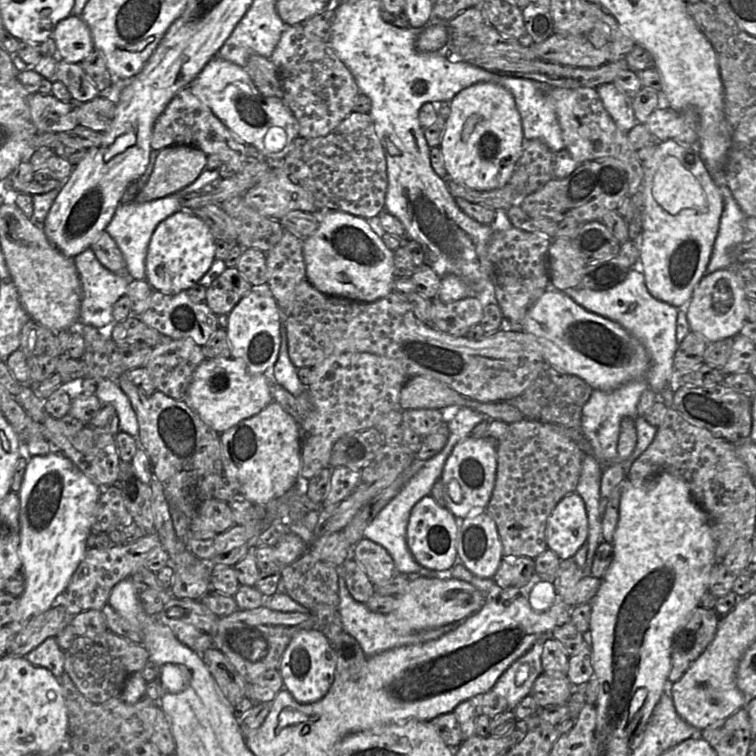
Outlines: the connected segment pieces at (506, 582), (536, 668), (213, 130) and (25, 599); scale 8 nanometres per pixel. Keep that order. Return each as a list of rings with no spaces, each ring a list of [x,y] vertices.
[[[503,556],[493,581],[501,589],[521,586],[535,573],[535,561],[524,556]]]
[[[546,639],[537,640],[507,668],[491,689],[506,699],[508,710],[513,710],[524,697],[530,695],[533,683],[544,672],[541,654]]]
[[[190,87],[182,88],[175,94],[153,125],[151,137],[153,150],[160,151],[174,145],[194,146],[206,155],[217,155],[236,174],[240,173],[251,160],[258,160],[248,157],[246,144],[238,139],[209,107],[192,93]]]
[[[58,451],[44,456],[29,455],[26,459],[28,464],[18,493],[19,555],[26,585],[18,598],[16,621],[9,624],[14,626],[23,626],[32,617],[49,610],[60,599],[88,550],[86,540],[102,492],[99,486]]]

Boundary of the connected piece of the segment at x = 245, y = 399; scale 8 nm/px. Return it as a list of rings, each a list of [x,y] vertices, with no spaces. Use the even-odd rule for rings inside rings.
[[[205,359],[193,373],[185,401],[208,426],[221,434],[242,420],[256,415],[272,402],[271,387],[270,373],[251,373],[240,359]]]

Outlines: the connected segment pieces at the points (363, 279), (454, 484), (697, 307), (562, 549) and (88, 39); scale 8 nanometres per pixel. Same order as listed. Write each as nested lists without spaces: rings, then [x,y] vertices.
[[[336,210],[319,213],[315,232],[303,240],[303,255],[308,281],[320,292],[360,302],[373,302],[393,291],[396,278],[394,253],[382,241],[381,232],[371,220]]]
[[[468,436],[458,442],[445,461],[440,480],[443,483],[446,507],[458,519],[485,511],[496,481],[496,448],[487,440]]]
[[[725,268],[705,274],[694,289],[687,310],[690,330],[700,334],[709,343],[732,339],[740,334],[748,320],[747,299],[742,279],[734,269]]]
[[[577,492],[563,497],[549,515],[546,523],[547,549],[552,550],[561,561],[573,560],[578,549],[585,544],[588,537],[588,517],[585,503]]]
[[[70,15],[60,20],[52,34],[57,57],[69,63],[83,62],[93,52],[91,32],[81,16]]]

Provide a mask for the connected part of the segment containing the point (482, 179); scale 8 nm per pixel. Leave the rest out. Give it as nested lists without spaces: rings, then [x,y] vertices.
[[[481,82],[461,90],[450,102],[451,111],[440,144],[447,178],[478,191],[503,187],[510,180],[524,150],[522,121],[513,95],[500,85]]]

